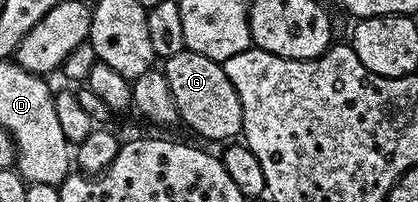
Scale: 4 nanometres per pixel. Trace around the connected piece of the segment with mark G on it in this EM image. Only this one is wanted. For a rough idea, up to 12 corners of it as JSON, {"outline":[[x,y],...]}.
{"outline":[[163,58],[183,124],[208,141],[241,136],[242,103],[221,62]]}

